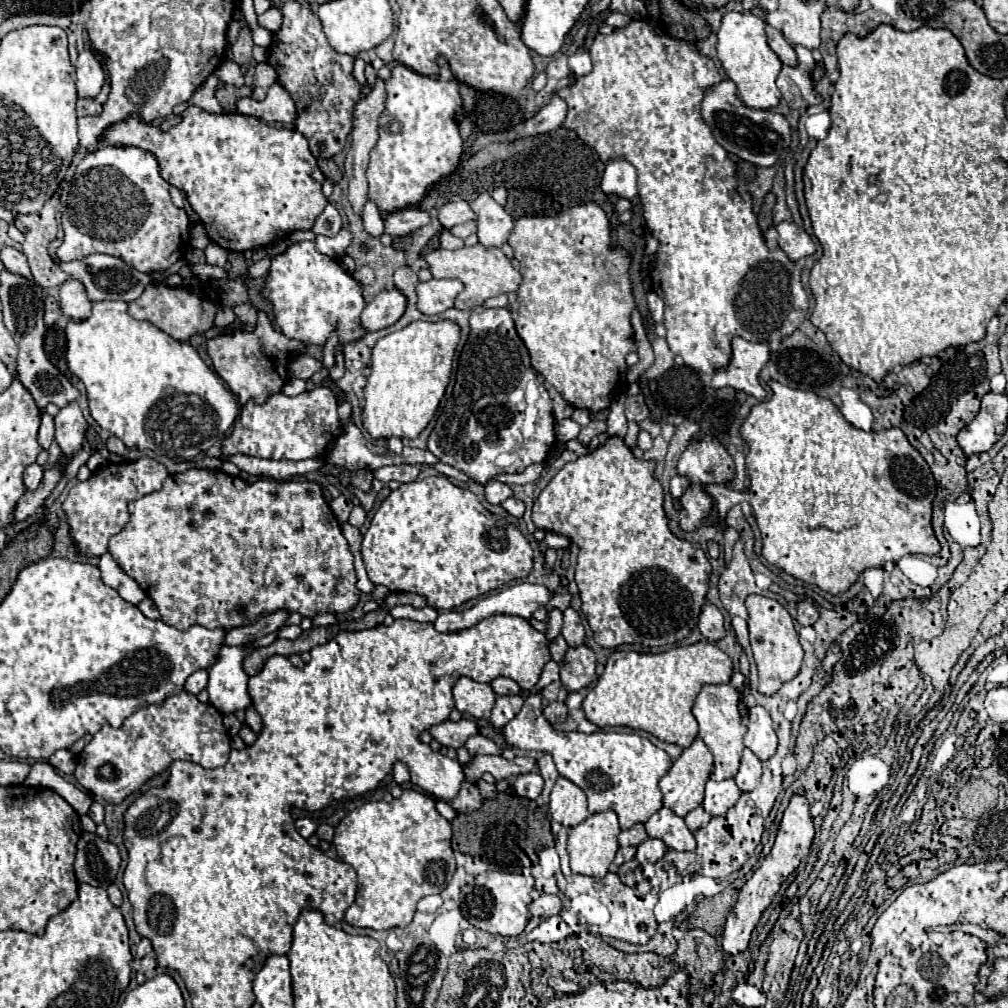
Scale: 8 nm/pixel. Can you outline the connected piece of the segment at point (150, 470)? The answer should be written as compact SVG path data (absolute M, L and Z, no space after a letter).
M142 457L134 463L100 467L88 481L74 485L62 507L70 523L70 535L78 543L78 549L88 557L104 555L108 551L108 539L120 533L128 523L128 501L140 499L152 491L162 489L166 477L168 471L164 463L150 457Z

